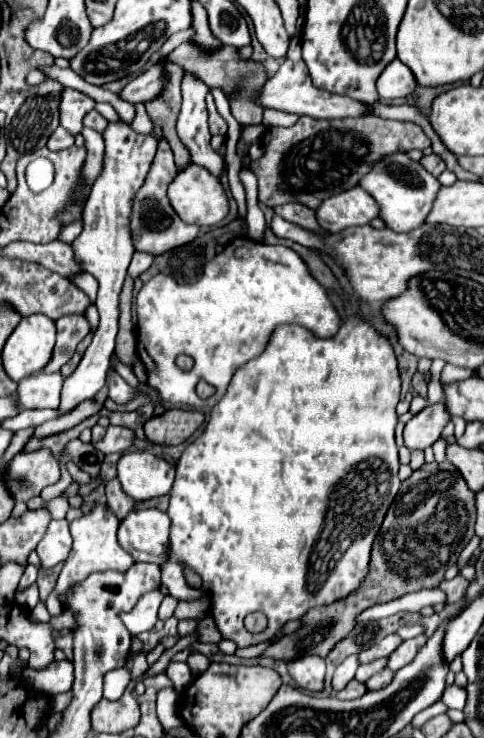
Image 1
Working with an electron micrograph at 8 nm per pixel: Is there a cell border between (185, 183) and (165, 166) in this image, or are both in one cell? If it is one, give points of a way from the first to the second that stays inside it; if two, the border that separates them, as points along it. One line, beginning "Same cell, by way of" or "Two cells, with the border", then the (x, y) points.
Two cells, with the border (179, 172), (176, 179), (168, 186), (170, 202), (186, 224), (202, 228)

